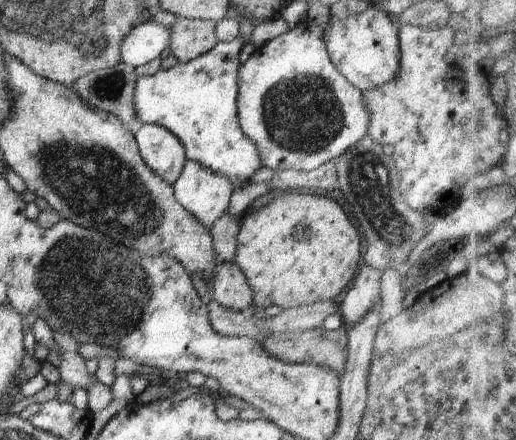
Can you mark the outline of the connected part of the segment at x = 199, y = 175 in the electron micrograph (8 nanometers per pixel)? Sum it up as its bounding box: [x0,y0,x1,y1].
[173,159,233,229]

